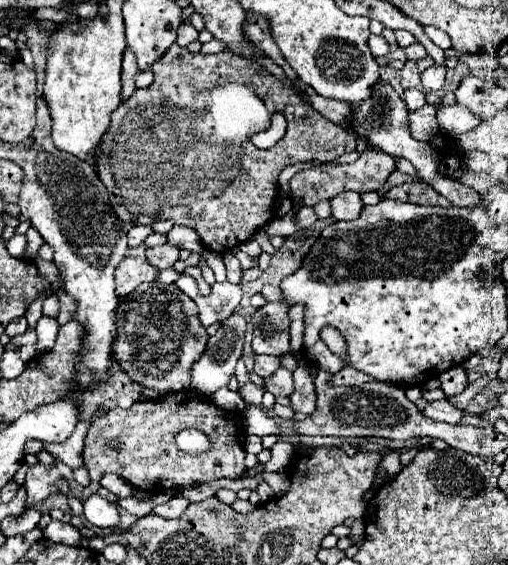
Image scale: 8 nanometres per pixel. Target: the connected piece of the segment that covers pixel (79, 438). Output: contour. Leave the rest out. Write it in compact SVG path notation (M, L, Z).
M98 411L98 413L93 415L88 421L79 422L71 437L69 437L66 442L58 444L44 442L44 450L48 451L57 460L64 462L73 470L84 466L82 453L88 429L92 422L105 414L105 411Z

